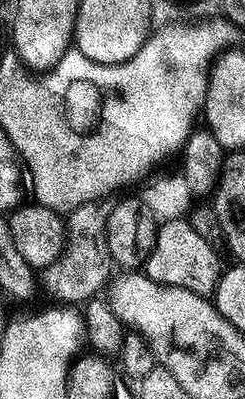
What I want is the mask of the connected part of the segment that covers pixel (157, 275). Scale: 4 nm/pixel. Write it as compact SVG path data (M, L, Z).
M181 217L158 225L158 234L148 255L144 272L148 279L168 287L184 287L201 297L213 298L218 280L222 278L223 262L218 262L215 246L206 241L191 227L189 220Z

